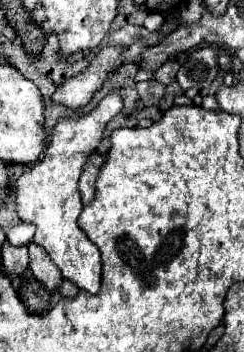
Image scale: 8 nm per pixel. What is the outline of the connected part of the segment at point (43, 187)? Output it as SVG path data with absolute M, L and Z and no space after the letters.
M109 93L99 101L99 105L81 117L61 119L51 135L47 153L41 161L29 167L17 179L17 213L25 223L35 225L33 243L43 247L51 261L61 269L63 277L73 281L79 289L95 295L101 287L101 255L99 249L89 241L89 237L79 229L77 217L83 209L79 193L79 177L89 161L91 153L97 153L107 123L119 115L123 109L123 99L117 93Z

